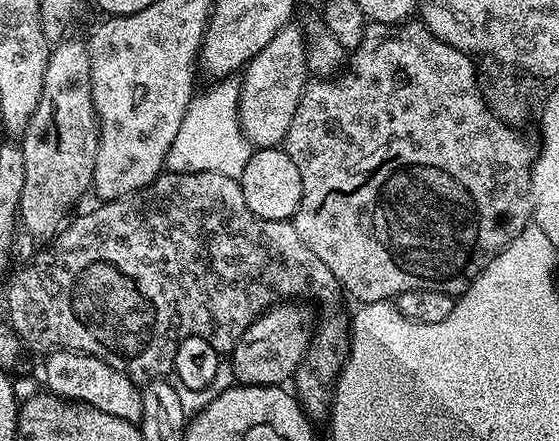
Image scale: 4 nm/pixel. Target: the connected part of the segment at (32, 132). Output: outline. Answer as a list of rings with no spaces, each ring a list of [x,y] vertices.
[[[84,40],[54,44],[39,103],[19,141],[25,168],[19,221],[31,236],[56,238],[70,216],[69,208],[90,192],[100,138],[93,106],[89,46]]]

